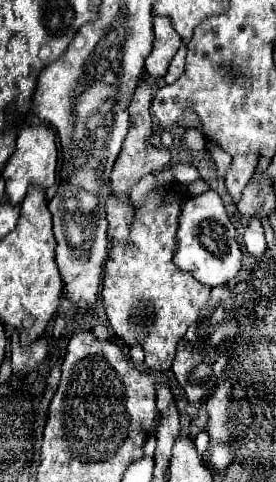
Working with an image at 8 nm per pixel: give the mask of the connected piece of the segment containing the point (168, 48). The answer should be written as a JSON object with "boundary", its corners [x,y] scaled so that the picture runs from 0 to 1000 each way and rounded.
{"boundary":[[[558,35],[558,102],[543,110],[543,118],[529,122],[529,151],[558,164],[594,160],[601,143],[630,118],[630,110],[645,106],[659,81],[645,77],[645,68],[623,60],[616,44],[601,35]]]}

